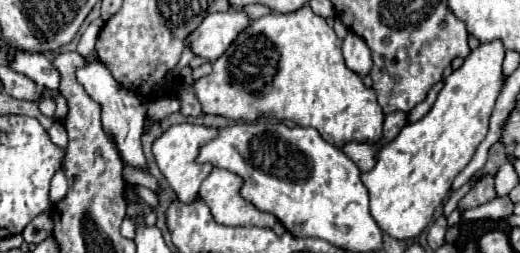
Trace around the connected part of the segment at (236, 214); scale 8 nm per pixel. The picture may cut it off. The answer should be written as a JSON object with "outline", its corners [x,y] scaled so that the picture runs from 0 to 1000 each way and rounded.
{"outline":[[[410,664],[410,680],[390,711],[379,783],[402,814],[413,877],[421,885],[525,901],[533,862],[525,846],[498,838],[487,806],[467,791],[460,775],[460,743],[460,696],[425,664]]]}

